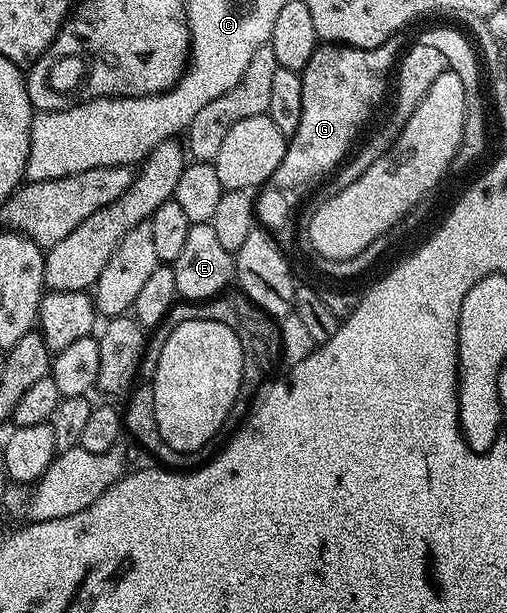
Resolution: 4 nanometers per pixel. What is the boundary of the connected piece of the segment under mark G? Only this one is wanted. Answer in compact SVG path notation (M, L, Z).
M398 35L390 36L376 48L354 48L348 44L323 42L303 67L301 126L297 126L299 136L293 134L289 137L285 150L287 160L281 158L281 166L273 170L255 196L256 221L279 243L280 248L290 249L295 240L298 204L306 196L308 199L335 172L331 164L339 168L348 159L347 151L359 127L368 123L363 112L368 112L367 100L371 100L371 92L379 92L379 88L388 91L389 82L383 78L383 68L396 67L401 56L399 39Z

